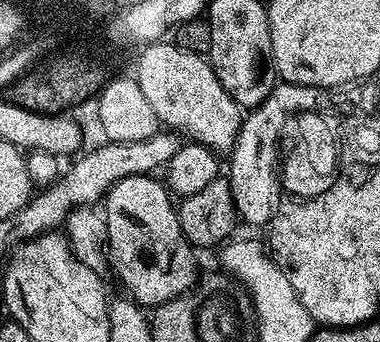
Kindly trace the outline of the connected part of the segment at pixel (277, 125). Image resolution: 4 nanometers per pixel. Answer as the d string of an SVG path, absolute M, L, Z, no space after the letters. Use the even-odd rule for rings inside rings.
M281 82L273 87L270 95L267 96L264 105L273 106L273 111L265 118L266 107L259 105L250 109L244 115L243 138L251 145L257 146L257 155L249 154L244 158L243 155L233 152L228 155L229 174L227 181L233 193L233 206L237 210L238 219L242 223L250 222L253 226L264 227L272 219L276 209L277 200L281 192L279 181L279 143L282 141L283 133L281 129L285 125L290 125L291 119L302 113L314 109L319 94L316 86L300 86L294 82ZM249 130L249 131L248 131ZM278 141L278 142L277 142ZM244 166L249 170L261 170L261 174L245 174Z

